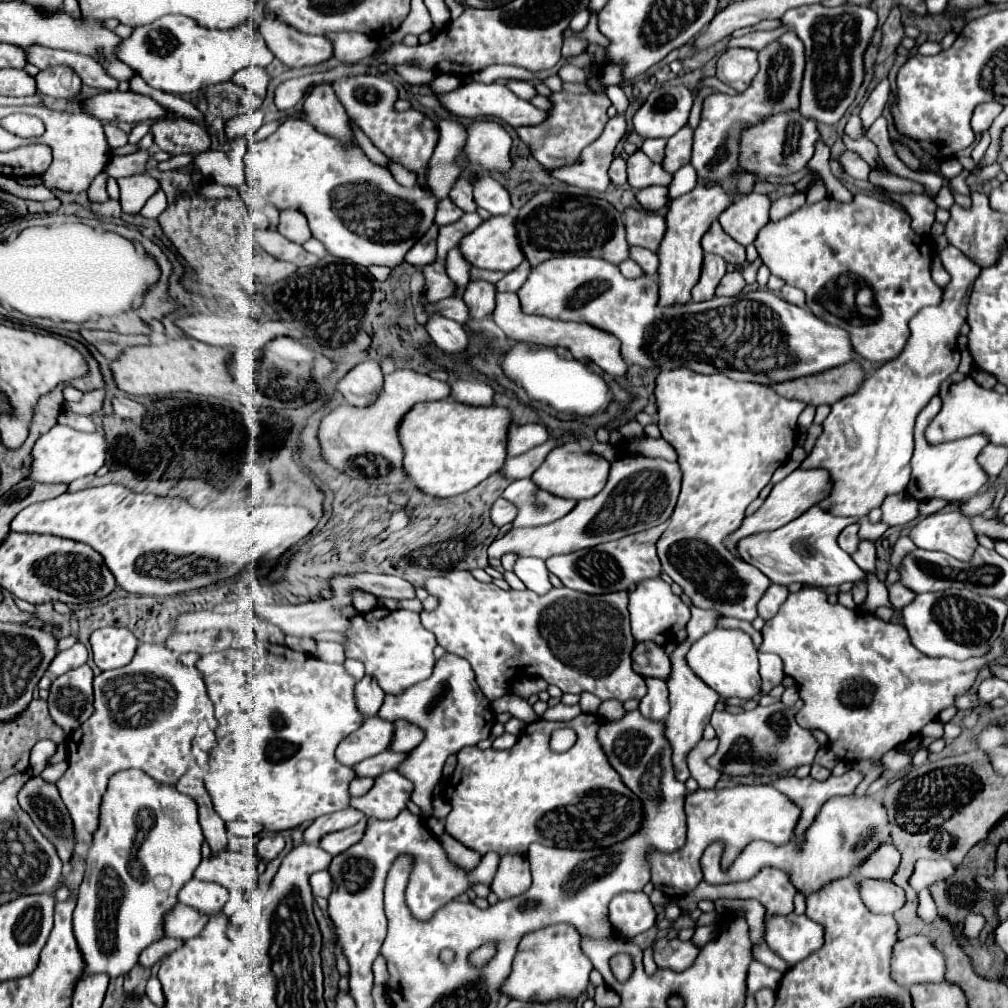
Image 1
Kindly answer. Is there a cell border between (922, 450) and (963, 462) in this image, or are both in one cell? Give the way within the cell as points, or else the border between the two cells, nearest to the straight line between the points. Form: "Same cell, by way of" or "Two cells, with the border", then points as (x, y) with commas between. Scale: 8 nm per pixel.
Same cell, by way of (948, 476)

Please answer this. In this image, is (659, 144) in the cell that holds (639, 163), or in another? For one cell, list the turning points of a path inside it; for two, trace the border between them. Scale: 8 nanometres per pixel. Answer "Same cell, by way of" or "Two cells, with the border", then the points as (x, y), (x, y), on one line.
Two cells, with the border (641, 150), (652, 161), (654, 161), (654, 163), (661, 164)

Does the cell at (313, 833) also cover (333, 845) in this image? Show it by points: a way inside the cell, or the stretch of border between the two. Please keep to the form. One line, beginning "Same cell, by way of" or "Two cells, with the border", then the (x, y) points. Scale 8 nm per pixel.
Two cells, with the border (318, 844), (318, 841), (324, 835), (353, 827), (362, 819), (365, 819)

